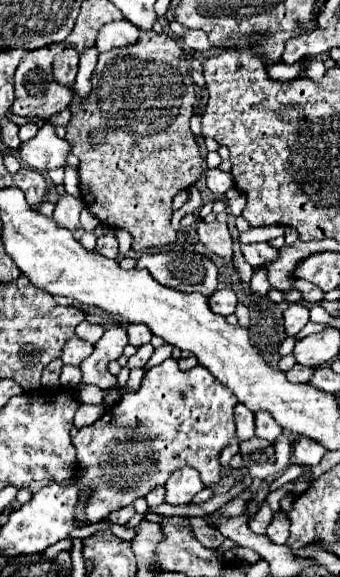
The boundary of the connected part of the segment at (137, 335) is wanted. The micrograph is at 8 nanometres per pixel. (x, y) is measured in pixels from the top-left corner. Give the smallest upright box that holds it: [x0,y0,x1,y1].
[127,325,153,347]

